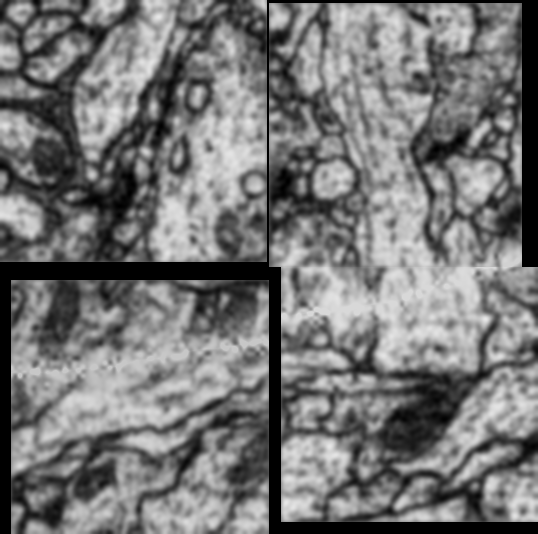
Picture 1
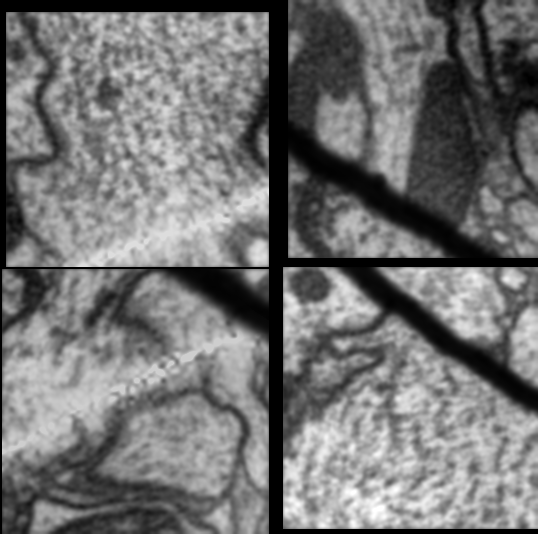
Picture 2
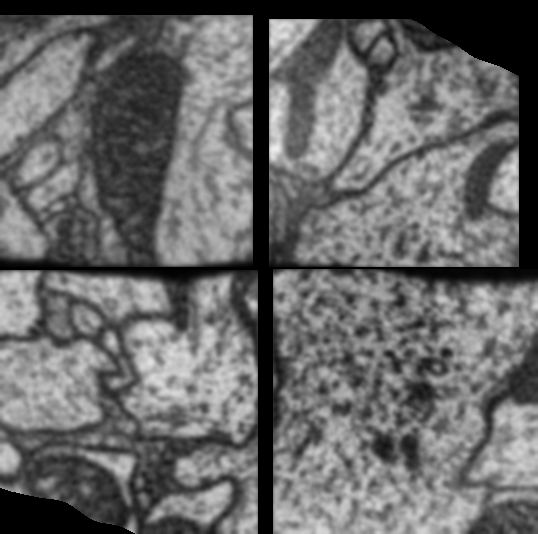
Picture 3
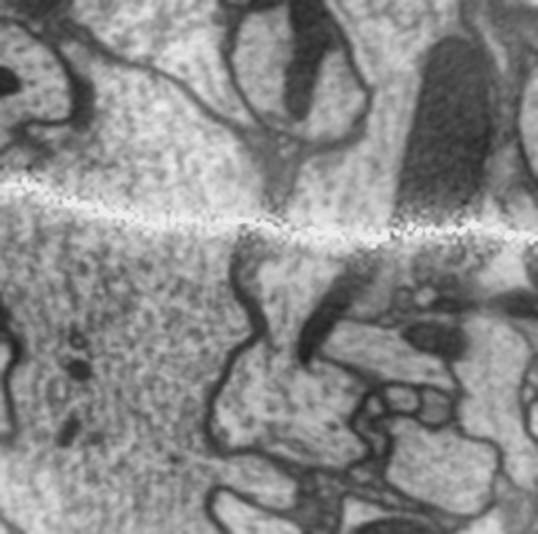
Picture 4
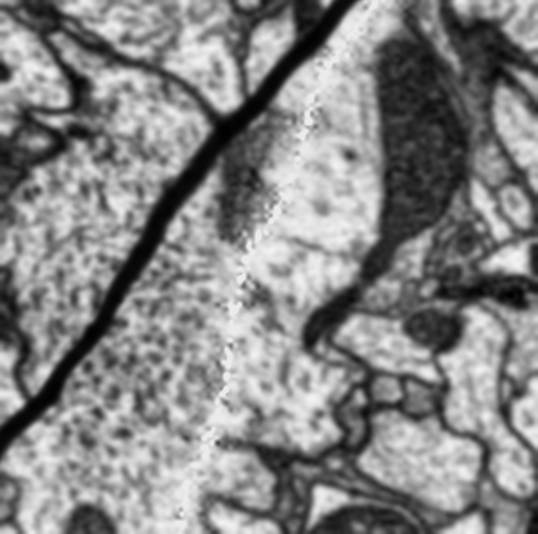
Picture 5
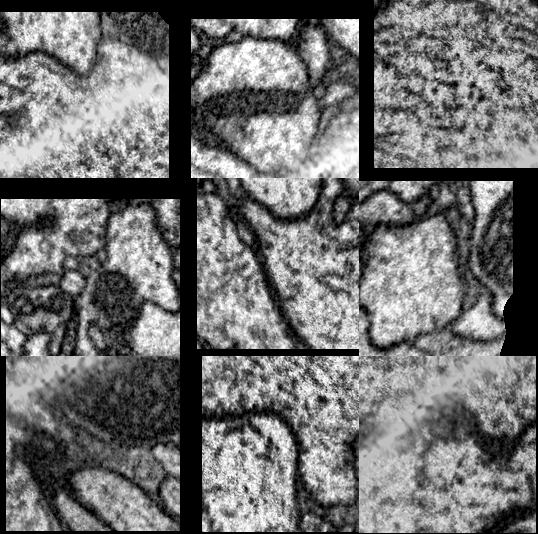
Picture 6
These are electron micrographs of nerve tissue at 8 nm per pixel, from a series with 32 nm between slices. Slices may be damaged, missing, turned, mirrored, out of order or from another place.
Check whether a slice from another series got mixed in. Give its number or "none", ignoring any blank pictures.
1

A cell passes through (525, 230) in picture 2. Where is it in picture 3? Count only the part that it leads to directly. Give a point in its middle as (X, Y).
(42, 160)

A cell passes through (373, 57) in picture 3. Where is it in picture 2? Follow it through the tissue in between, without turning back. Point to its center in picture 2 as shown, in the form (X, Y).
(512, 279)

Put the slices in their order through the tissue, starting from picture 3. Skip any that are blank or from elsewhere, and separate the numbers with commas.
3, 4, 5, 6, 2

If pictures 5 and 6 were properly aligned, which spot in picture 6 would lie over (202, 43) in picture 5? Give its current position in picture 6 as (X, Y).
(237, 317)

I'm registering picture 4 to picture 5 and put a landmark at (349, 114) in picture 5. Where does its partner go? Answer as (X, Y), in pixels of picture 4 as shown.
(386, 124)

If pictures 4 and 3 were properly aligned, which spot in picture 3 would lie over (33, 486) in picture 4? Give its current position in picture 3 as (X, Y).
(428, 515)

